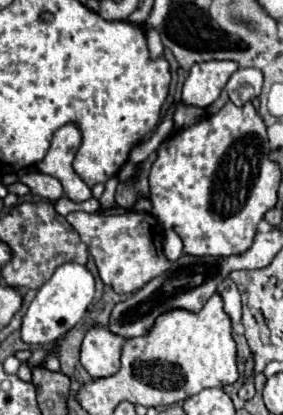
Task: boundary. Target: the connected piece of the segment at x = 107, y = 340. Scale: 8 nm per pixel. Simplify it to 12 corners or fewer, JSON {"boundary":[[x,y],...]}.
{"boundary":[[94,324],[80,362],[92,378],[120,368],[124,338]]}

